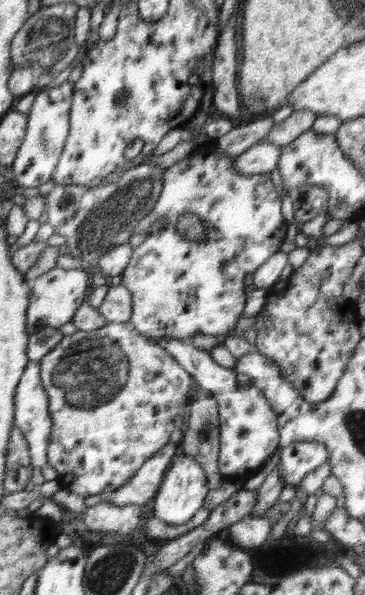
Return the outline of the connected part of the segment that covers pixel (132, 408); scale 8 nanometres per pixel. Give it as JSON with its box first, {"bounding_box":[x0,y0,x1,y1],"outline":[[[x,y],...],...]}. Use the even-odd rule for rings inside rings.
{"bounding_box":[40,321,195,498],"outline":[[[130,321],[109,322],[99,330],[78,330],[71,336],[64,336],[60,343],[54,345],[53,349],[50,349],[49,353],[40,359],[40,380],[45,391],[48,392],[48,410],[52,419],[48,463],[59,474],[56,481],[61,485],[61,489],[67,489],[67,491],[77,493],[77,495],[85,498],[98,493],[106,496],[109,492],[117,490],[121,485],[125,485],[125,483],[133,478],[141,465],[169,442],[171,432],[176,428],[174,417],[179,413],[186,414],[191,402],[192,393],[195,390],[192,375],[189,375],[189,372],[185,371],[166,349],[151,341],[151,339],[141,336]]]}

